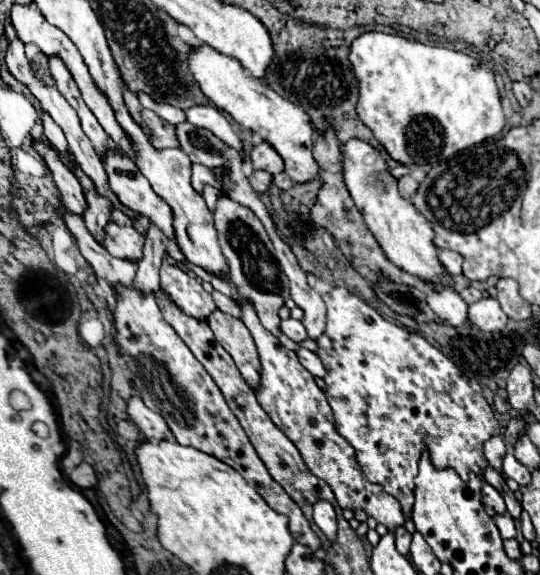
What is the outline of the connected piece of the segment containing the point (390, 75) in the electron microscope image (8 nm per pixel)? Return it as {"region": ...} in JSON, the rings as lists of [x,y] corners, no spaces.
{"region":[[[370,31],[352,43],[350,59],[360,81],[358,117],[402,165],[434,165],[500,135],[506,125],[494,71],[466,53]]]}

